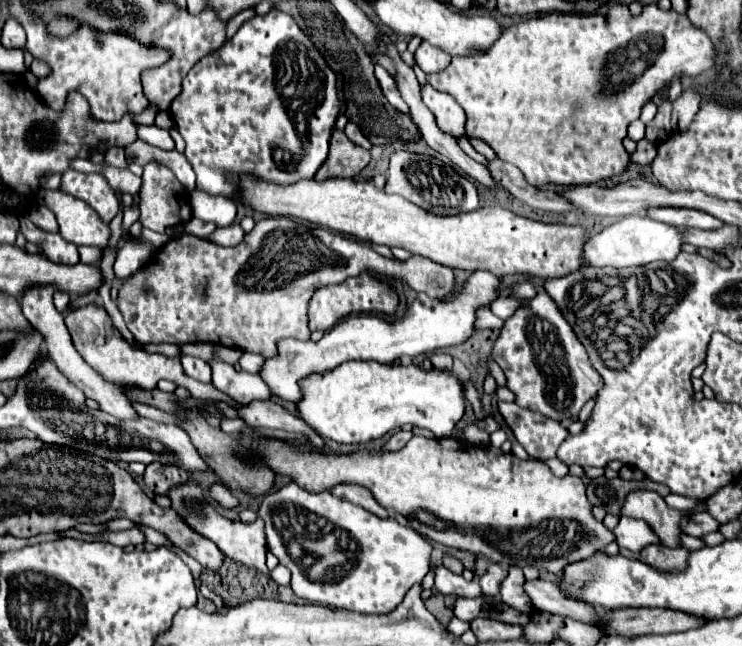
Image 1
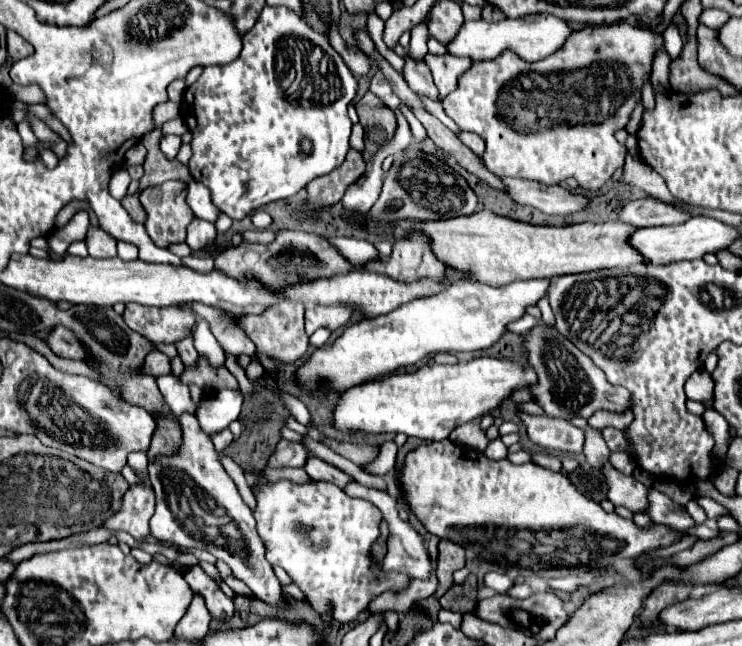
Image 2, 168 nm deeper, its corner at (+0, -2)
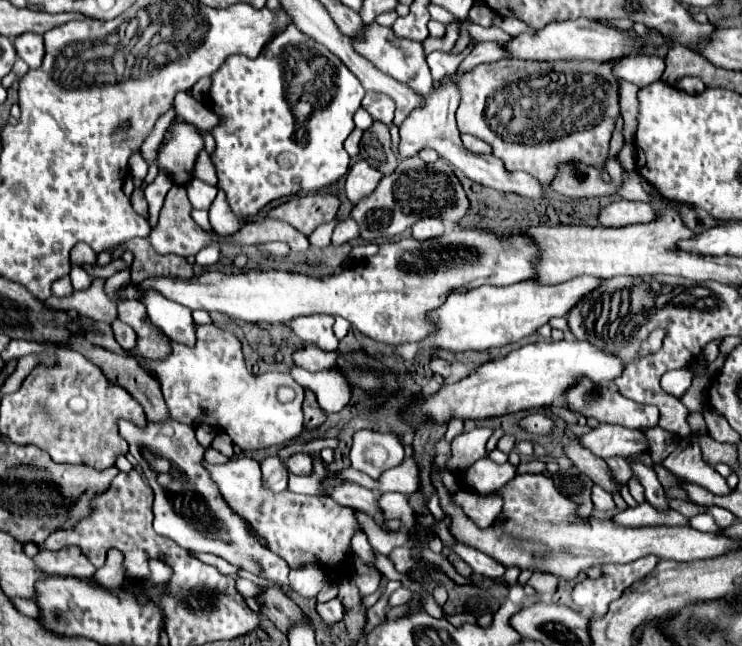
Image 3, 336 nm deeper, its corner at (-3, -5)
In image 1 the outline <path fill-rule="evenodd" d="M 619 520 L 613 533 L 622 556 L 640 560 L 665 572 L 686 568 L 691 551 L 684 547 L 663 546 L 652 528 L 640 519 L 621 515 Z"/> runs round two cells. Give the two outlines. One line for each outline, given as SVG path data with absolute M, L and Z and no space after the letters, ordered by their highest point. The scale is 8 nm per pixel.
M621 515L618 526L613 529L619 548L627 548L632 552L640 552L648 544L659 544L658 536L652 528L640 519Z
M648 544L640 552L632 552L627 548L621 548L620 554L625 558L640 560L649 566L665 572L669 570L683 570L687 565L687 558L691 551L684 547L670 548L659 544Z

